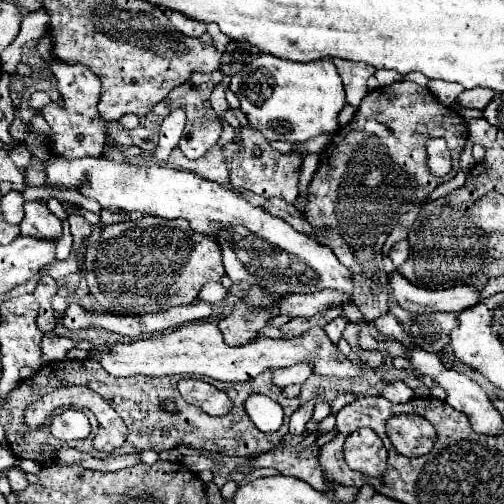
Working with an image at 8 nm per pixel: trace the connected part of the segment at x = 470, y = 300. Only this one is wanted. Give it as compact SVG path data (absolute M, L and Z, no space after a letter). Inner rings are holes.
M400 272L390 274L390 290L394 300L412 314L430 314L430 312L462 312L470 304L476 304L478 290L468 286L452 286L448 290L430 290L420 288L406 280Z

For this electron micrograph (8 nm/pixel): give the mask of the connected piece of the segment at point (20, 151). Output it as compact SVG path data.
M26 146L8 148L8 156L10 156L12 162L16 164L16 168L20 168L20 170L28 170L30 164L32 164L32 154L26 150Z

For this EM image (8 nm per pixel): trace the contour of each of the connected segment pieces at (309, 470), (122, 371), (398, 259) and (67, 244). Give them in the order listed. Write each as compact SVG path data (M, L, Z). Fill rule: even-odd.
M308 422L302 436L286 434L274 450L256 456L252 460L252 466L254 468L276 468L284 476L294 476L294 478L308 482L316 490L326 490L330 482L324 478L320 464L316 460L318 448L314 444L316 436L312 436L316 428L318 428L316 422Z
M196 322L186 324L174 332L158 334L146 340L138 340L132 344L114 344L110 352L94 356L106 372L112 376L210 376L222 382L246 382L254 376L262 374L270 368L284 368L294 364L310 364L314 376L338 376L338 378L358 378L366 372L360 362L352 362L338 352L338 346L332 344L328 334L314 326L298 338L292 340L270 340L270 338L256 338L244 346L228 346L222 338L222 332L214 322Z
M408 240L396 242L396 244L392 246L392 250L390 250L390 258L392 258L392 262L394 262L396 268L402 266L402 264L406 262L406 258L408 258Z
M62 220L62 224L64 224L64 232L62 232L60 240L56 242L56 258L58 260L66 260L68 258L68 254L72 250L72 242L74 242L72 234L70 234L70 224L66 220Z

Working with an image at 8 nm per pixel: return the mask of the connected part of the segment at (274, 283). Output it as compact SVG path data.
M50 156L44 164L46 180L52 186L76 190L82 196L96 200L102 208L160 216L166 220L188 220L196 234L212 236L218 242L226 274L232 282L260 286L278 296L324 289L340 290L350 298L354 294L350 270L338 262L328 246L316 242L308 234L300 234L282 218L246 202L238 192L216 182L204 180L192 172L114 162L104 156L78 160Z

